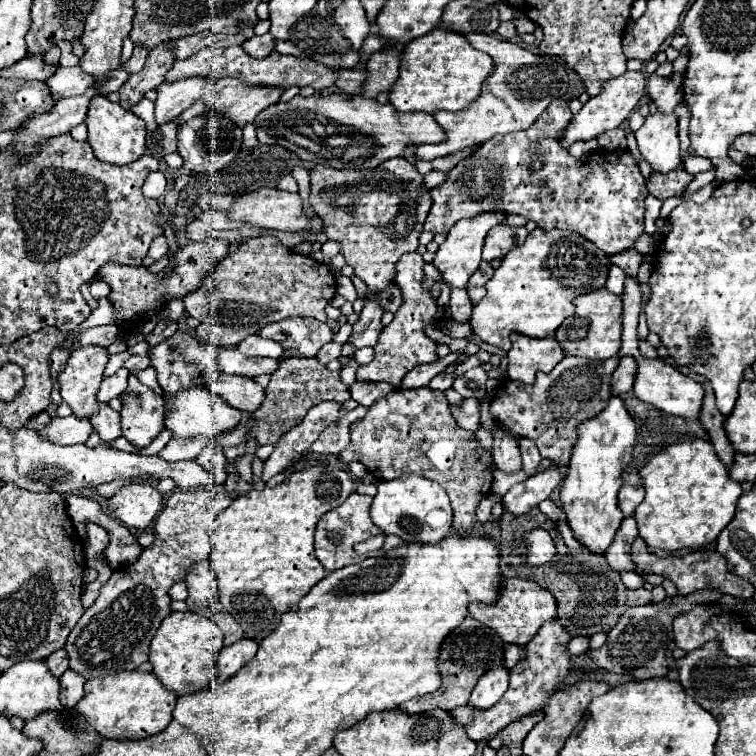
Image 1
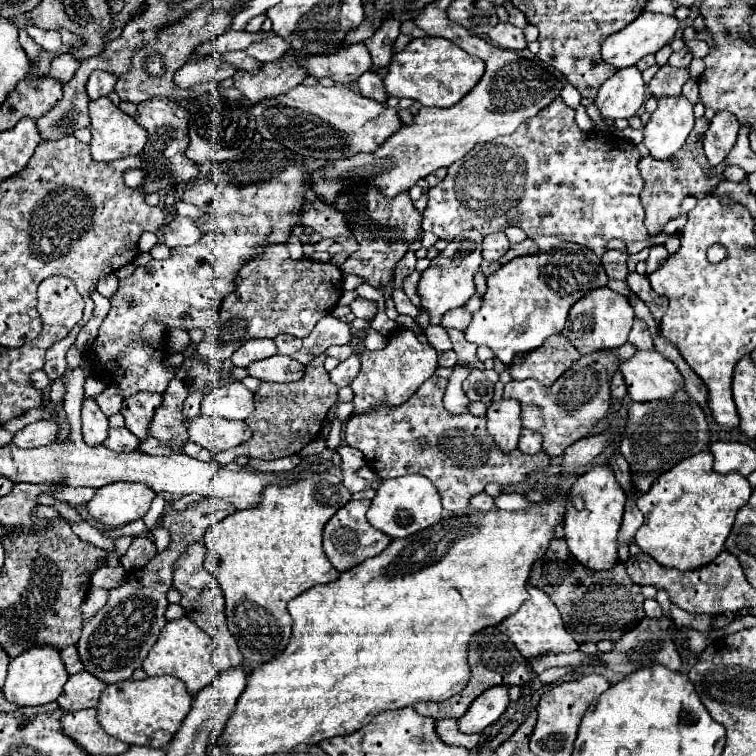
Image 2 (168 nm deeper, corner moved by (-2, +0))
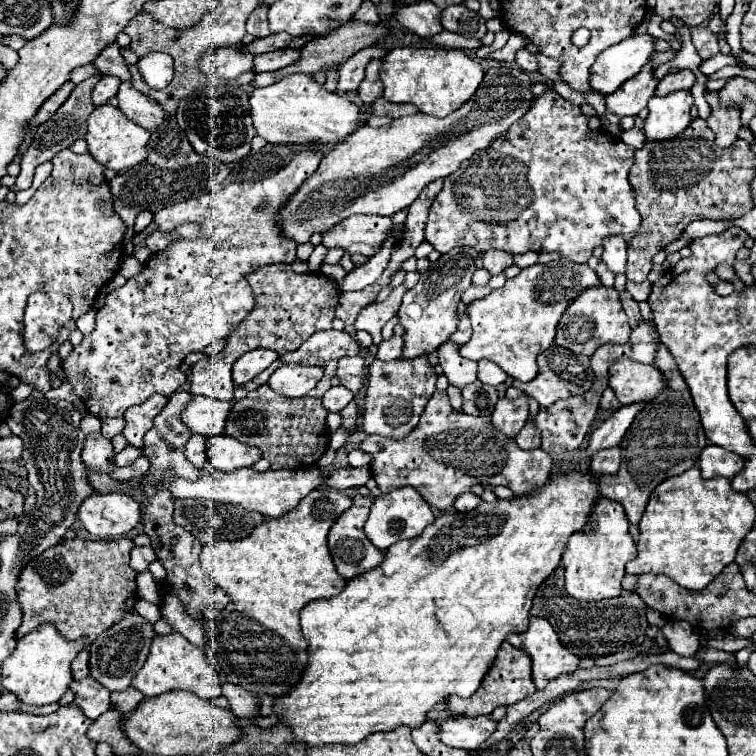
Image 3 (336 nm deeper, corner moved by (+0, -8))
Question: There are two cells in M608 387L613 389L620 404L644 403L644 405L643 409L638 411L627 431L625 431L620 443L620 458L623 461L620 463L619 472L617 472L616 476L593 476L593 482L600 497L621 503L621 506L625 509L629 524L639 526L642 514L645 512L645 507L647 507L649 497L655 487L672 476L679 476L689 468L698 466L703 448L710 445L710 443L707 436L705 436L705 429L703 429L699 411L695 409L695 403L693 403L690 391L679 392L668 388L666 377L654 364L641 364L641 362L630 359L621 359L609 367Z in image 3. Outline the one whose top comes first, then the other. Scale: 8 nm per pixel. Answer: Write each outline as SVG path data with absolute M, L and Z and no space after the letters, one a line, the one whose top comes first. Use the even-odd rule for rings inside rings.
M621 359L609 367L609 385L622 405L656 400L668 385L663 372L654 364Z
M667 388L664 392L661 392L660 396L657 396L656 400L644 403L643 409L638 411L633 422L625 431L620 443L620 458L623 461L620 463L617 475L596 475L593 476L593 482L600 497L621 503L621 506L625 509L629 524L639 526L642 514L645 512L645 507L647 507L649 497L655 487L672 476L679 476L689 468L698 466L701 452L708 445L710 443L707 436L705 436L705 429L703 429L699 411L695 409L695 403L693 403L690 391L679 392L673 391L672 388Z

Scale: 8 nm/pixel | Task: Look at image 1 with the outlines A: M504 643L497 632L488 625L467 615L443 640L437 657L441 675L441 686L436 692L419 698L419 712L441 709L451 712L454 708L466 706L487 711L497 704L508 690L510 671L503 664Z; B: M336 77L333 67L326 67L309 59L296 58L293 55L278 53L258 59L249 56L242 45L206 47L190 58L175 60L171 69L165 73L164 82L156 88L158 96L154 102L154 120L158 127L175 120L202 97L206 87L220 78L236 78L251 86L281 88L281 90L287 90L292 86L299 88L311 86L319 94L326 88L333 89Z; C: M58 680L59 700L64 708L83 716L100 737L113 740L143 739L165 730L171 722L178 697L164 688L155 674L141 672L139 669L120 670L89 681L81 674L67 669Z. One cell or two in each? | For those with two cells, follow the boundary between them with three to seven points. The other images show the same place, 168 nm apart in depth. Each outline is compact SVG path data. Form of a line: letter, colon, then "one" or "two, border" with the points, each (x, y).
A: two, border (501, 665), (491, 667), (475, 682), (469, 694), (468, 702)
B: two, border (213, 81), (209, 77), (194, 76), (164, 82)
C: two, border (86, 681), (83, 684), (83, 694), (73, 709)

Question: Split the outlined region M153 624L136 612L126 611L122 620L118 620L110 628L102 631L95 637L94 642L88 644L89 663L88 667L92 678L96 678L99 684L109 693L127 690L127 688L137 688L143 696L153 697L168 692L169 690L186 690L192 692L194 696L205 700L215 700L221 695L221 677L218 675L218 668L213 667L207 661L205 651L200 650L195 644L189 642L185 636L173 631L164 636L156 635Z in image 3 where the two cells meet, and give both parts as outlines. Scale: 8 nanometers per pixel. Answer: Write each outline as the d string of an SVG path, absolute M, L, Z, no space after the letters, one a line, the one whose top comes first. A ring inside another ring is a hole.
M134 609L126 611L122 620L110 625L110 628L95 637L94 642L88 644L90 654L88 667L92 678L96 678L101 686L109 690L109 693L130 688L133 678L141 670L149 654L151 642L156 635L153 629L153 624L139 612Z
M173 631L164 636L154 636L145 663L133 678L131 687L140 690L146 697L158 696L169 690L186 690L198 698L213 701L221 695L221 682L218 668L207 661L205 651L189 642L185 636Z

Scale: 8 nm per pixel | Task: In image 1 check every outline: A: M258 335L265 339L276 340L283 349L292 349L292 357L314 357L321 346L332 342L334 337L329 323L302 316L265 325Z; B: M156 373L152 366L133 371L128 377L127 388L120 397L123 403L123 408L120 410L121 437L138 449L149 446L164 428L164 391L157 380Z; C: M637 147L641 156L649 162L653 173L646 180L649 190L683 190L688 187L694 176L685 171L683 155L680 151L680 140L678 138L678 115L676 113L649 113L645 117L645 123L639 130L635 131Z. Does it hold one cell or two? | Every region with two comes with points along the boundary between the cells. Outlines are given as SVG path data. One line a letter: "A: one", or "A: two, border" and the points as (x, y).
A: one
B: two, border (131, 373), (147, 385), (162, 396)
C: two, border (682, 167), (679, 166), (665, 172), (653, 172)

